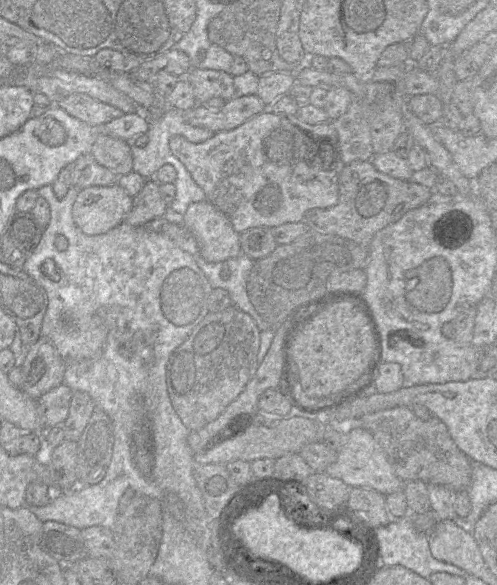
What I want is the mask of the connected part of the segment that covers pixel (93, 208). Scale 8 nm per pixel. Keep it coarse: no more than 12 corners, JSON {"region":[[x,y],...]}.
{"region":[[119,184],[79,191],[72,217],[86,235],[121,224],[133,197]]}

